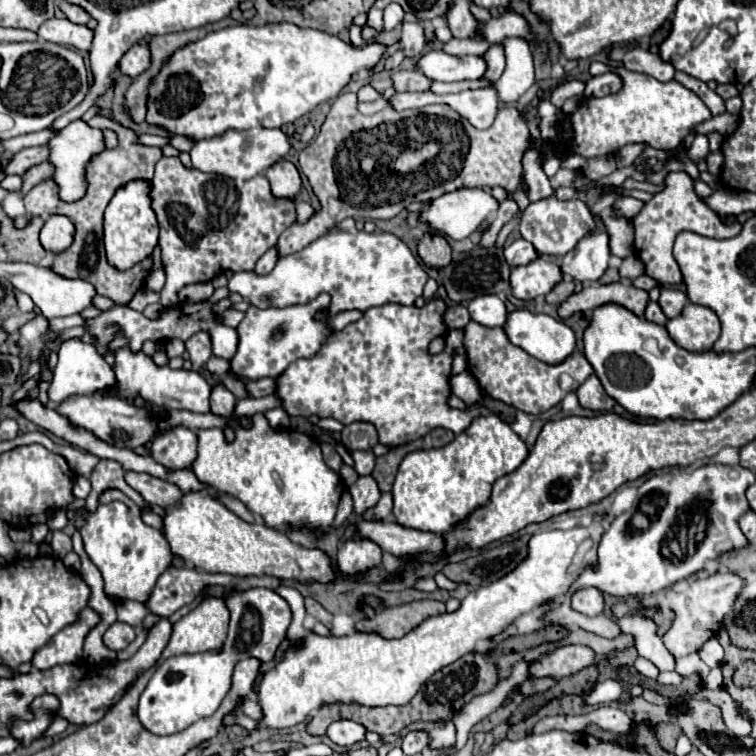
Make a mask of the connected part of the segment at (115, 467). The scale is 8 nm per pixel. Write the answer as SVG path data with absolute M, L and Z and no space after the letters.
M102 459L92 475L90 475L90 483L92 483L92 491L90 495L86 497L86 509L92 513L96 507L98 507L98 497L109 488L116 488L122 491L127 497L129 497L134 503L136 503L141 509L148 506L151 511L164 516L164 509L158 505L152 505L146 502L142 496L134 491L127 483L124 483L124 469L118 461L112 461L112 459Z

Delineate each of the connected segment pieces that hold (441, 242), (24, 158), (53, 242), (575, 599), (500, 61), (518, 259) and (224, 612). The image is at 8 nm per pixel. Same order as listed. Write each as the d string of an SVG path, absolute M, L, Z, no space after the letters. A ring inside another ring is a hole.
M422 235L422 239L418 241L418 255L426 265L436 269L442 269L452 261L450 245L442 235Z
M40 145L40 147L30 147L30 149L22 149L20 153L14 155L12 163L8 165L8 175L12 173L24 173L30 167L44 163L50 155L50 147L48 145Z
M50 215L40 231L40 243L46 251L60 253L72 245L74 223L66 215Z
M594 587L580 589L572 595L572 609L584 615L602 615L604 613L604 595Z
M492 45L488 51L482 55L486 61L486 71L482 77L500 77L504 71L504 47L502 45Z
M518 239L504 249L504 257L506 257L508 265L516 267L516 265L528 265L532 259L538 257L538 253L532 247L532 243L528 243L526 239Z
M210 597L202 601L174 625L172 637L162 653L162 661L184 653L220 651L218 643L224 643L226 639L228 619L230 613L222 599Z

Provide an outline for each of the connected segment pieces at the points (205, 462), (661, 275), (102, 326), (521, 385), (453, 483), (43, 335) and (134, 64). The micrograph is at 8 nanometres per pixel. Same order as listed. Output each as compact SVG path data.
M256 413L252 421L254 421L252 429L236 431L236 443L224 443L222 429L198 431L198 459L192 465L192 471L198 477L198 481L204 481L216 491L224 491L238 497L252 513L262 517L264 525L270 529L284 527L286 531L290 529L290 533L300 529L308 529L310 533L328 529L334 521L336 507L346 485L340 479L340 475L324 463L318 441L310 435L304 435L292 429L274 431L270 429L262 413Z
M668 173L664 179L666 189L662 193L656 193L652 201L644 205L644 209L634 217L634 231L636 231L636 255L644 263L646 273L660 281L662 285L678 285L682 283L682 273L678 269L678 263L672 255L674 239L680 231L692 231L698 235L708 235L714 239L730 239L740 233L742 223L732 223L730 227L708 207L704 205L698 195L694 193L692 179L686 173Z
M218 287L214 289L212 297L206 299L206 301L200 301L200 303L178 303L174 307L168 307L160 313L158 319L146 319L140 311L134 311L130 307L120 307L120 305L114 305L106 311L102 311L100 315L92 317L92 319L86 319L84 321L84 327L86 327L86 333L90 333L94 337L94 347L100 355L106 355L106 353L114 353L108 345L110 341L114 341L118 335L122 335L126 339L126 347L132 351L132 353L138 353L142 349L142 345L146 341L154 341L154 343L168 343L170 339L182 339L186 341L188 337L192 337L194 333L198 331L206 331L210 335L210 341L212 341L212 355L214 357L222 357L222 359L232 359L232 355L236 353L236 329L232 327L226 327L212 311L212 301L220 301L220 299L226 299L230 295L228 287Z
M470 321L464 327L462 345L466 351L466 359L468 359L468 371L478 381L480 389L488 397L508 403L508 405L512 405L524 413L532 413L532 415L540 415L564 399L564 395L568 391L560 387L560 383L558 383L560 375L568 373L572 377L574 383L572 383L570 391L574 391L594 373L590 363L586 361L586 357L580 351L574 351L568 357L568 361L564 361L560 365L546 365L546 363L534 359L532 355L528 355L524 349L512 345L504 327L484 327L476 321Z
M496 415L478 417L452 443L438 449L414 451L404 457L392 487L394 517L404 527L446 535L474 509L486 505L494 481L518 469L526 457L526 443L508 423Z
M36 315L34 319L30 319L28 323L24 323L20 327L20 339L16 341L16 345L26 351L26 357L32 363L40 363L40 381L52 383L52 373L54 369L48 367L48 359L50 359L50 351L48 351L48 343L56 341L60 337L60 333L50 331L50 323L46 317Z
M146 43L132 45L118 61L118 71L128 77L138 77L148 67L150 67L150 49Z

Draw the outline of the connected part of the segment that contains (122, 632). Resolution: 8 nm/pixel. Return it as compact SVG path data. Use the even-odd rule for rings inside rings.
M114 621L114 623L106 629L106 633L104 633L104 637L102 637L104 645L106 645L108 649L116 651L116 653L122 651L122 649L126 649L126 645L132 643L134 639L136 639L134 627L126 625L126 623L120 623L120 621Z

